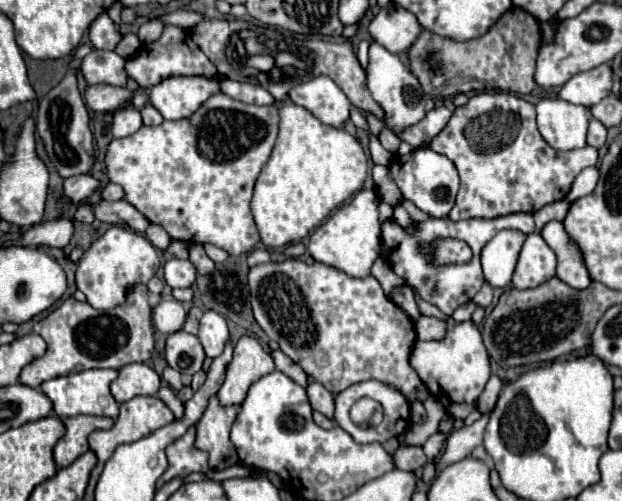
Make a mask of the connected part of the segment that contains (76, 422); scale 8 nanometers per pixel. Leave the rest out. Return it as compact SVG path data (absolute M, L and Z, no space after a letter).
M72 416L64 418L64 424L66 434L54 446L54 462L58 464L58 468L70 466L78 456L88 452L88 434L98 428L112 428L114 420L108 416Z

